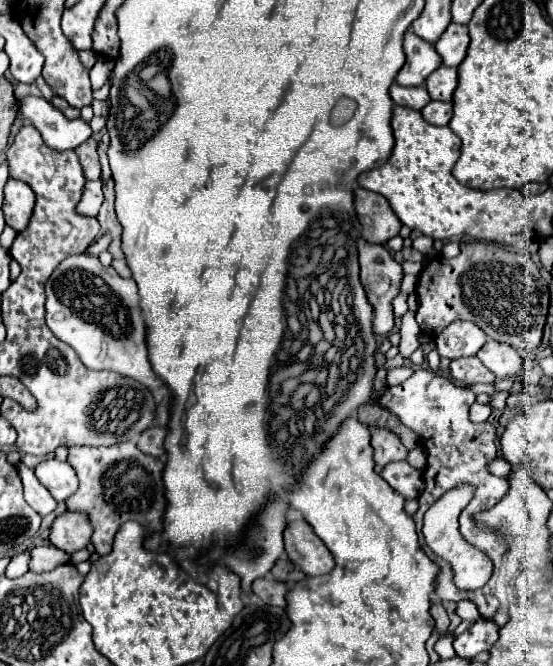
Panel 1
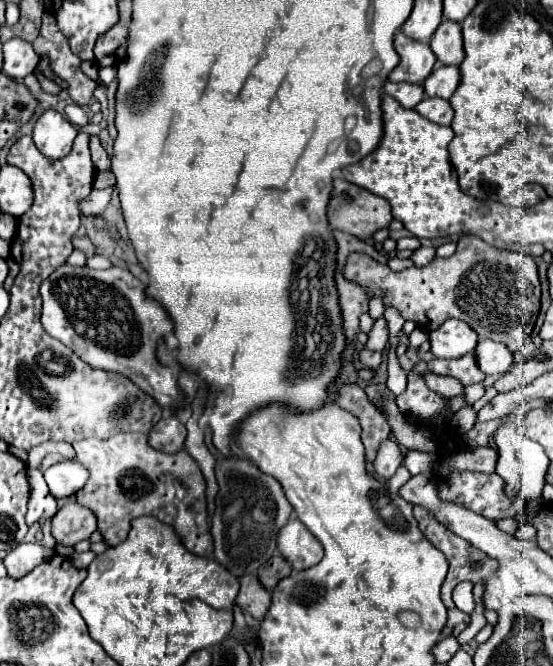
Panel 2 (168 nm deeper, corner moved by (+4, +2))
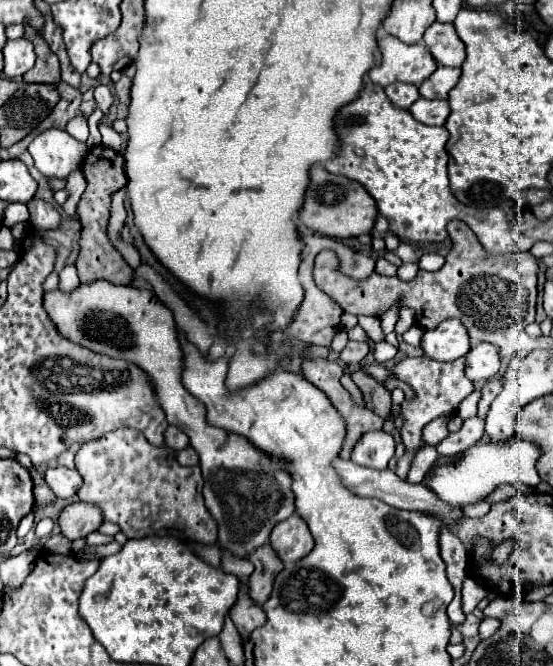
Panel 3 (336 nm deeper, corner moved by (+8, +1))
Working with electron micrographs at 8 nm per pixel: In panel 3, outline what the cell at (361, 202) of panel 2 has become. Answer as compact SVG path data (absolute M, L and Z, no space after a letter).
M313 165L309 169L309 187L305 191L305 201L297 217L307 229L319 235L327 235L335 239L351 239L371 233L377 219L377 207L375 207L375 199L357 181L345 179L341 175L333 175L321 165Z

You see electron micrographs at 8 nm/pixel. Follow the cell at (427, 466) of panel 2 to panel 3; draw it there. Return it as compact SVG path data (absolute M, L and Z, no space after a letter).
M407 357L403 361L399 361L395 367L391 367L391 375L393 379L399 379L399 381L405 381L415 397L413 399L405 399L401 403L401 417L403 417L403 425L399 429L401 433L401 441L405 445L405 455L401 459L397 459L397 469L395 473L405 479L409 467L411 467L411 461L413 461L413 453L415 449L419 447L419 439L421 439L421 429L441 417L441 415L453 415L457 411L457 405L469 395L473 393L473 383L465 377L463 373L463 367L465 367L465 357L459 357L455 361L449 361L449 363L441 363L441 361L435 361L435 359L429 359L429 357Z

